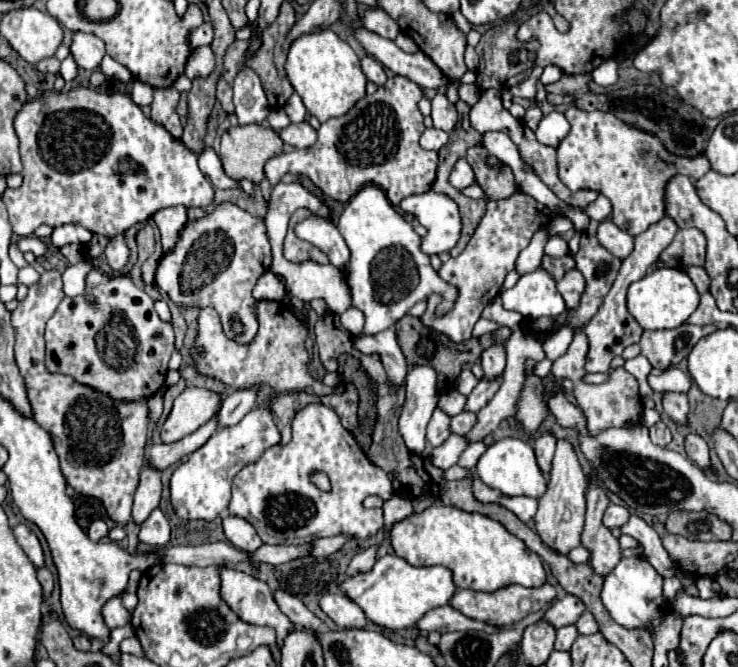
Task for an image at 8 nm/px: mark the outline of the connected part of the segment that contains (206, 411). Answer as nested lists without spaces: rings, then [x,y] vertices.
[[[188,386],[182,394],[176,396],[172,412],[160,430],[162,444],[172,444],[196,432],[216,414],[218,406],[220,406],[220,396],[216,392]]]

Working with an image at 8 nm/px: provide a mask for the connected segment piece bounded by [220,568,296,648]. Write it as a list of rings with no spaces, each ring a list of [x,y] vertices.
[[[224,568],[222,570],[222,598],[228,602],[228,606],[244,620],[244,622],[254,622],[254,624],[266,624],[272,626],[276,630],[276,644],[278,648],[282,648],[284,638],[296,630],[296,626],[288,620],[288,616],[284,616],[280,612],[280,606],[276,604],[276,600],[272,600],[272,590],[268,588],[268,584],[264,584],[262,580],[256,580],[250,574],[232,570],[232,568]]]

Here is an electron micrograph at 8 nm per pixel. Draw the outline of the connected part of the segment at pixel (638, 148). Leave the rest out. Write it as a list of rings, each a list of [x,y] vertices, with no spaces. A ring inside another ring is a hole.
[[[572,104],[564,116],[572,130],[558,146],[560,180],[574,192],[588,188],[608,196],[614,208],[612,222],[632,236],[642,234],[648,226],[664,218],[664,186],[668,178],[686,174],[696,182],[710,170],[706,156],[674,156],[666,152],[664,144],[654,134],[628,126],[610,112],[584,112]]]

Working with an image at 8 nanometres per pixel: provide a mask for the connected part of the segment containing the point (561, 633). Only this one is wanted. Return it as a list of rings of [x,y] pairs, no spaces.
[[[562,626],[556,632],[556,650],[570,650],[572,642],[576,640],[576,636],[578,636],[576,626]]]

